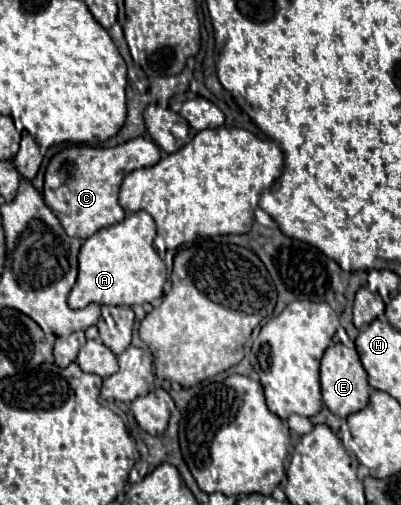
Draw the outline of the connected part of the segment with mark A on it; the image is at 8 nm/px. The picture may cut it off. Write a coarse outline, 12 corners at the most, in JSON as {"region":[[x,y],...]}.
{"region":[[140,210],[86,238],[70,308],[162,298],[156,224]]}

